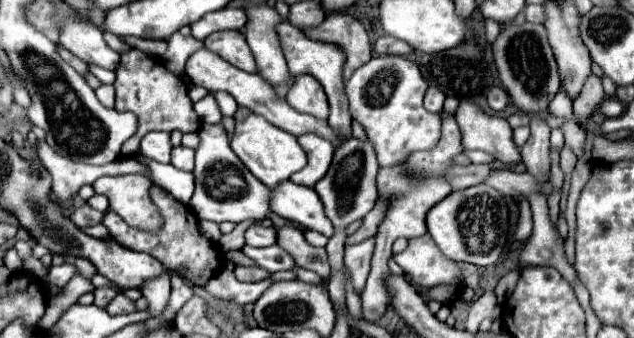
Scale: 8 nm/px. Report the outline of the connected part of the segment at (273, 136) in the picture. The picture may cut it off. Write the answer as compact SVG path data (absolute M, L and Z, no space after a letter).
M254 113L246 121L236 123L230 147L240 157L240 161L252 171L252 175L270 189L276 187L278 183L290 179L292 173L300 171L306 165L306 153L298 145L296 137L274 127L270 121L266 121L260 115L254 115Z

